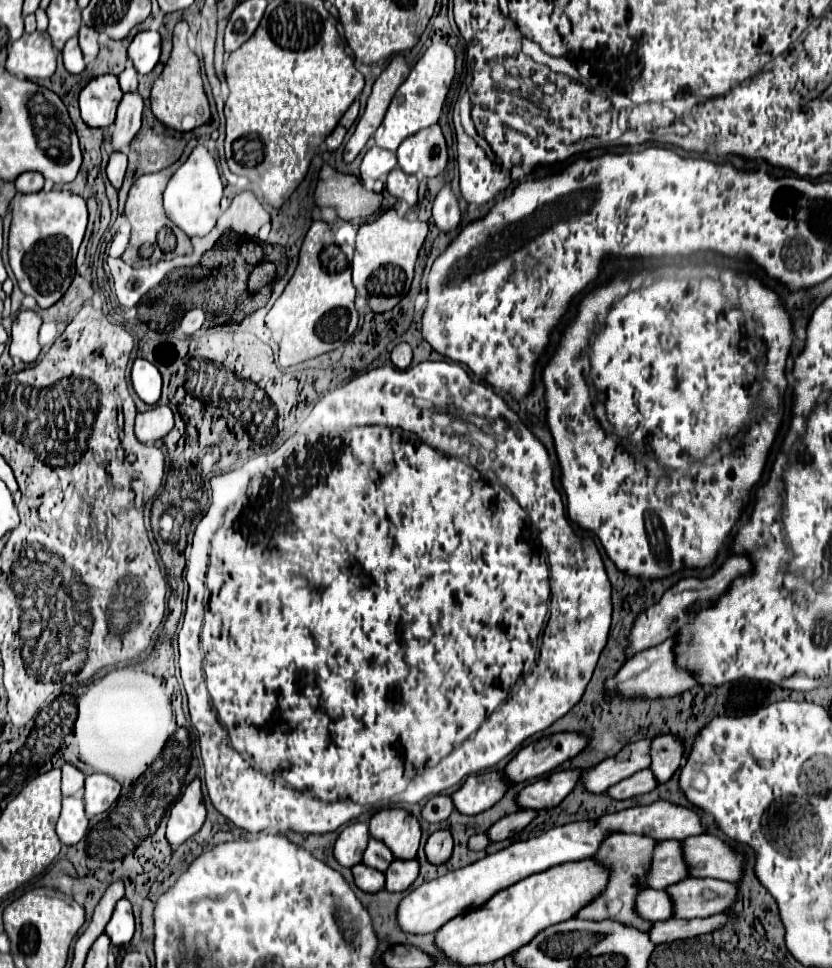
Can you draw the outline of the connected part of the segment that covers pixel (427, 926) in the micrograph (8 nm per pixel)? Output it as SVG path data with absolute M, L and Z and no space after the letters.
M580 821L580 823L568 823L564 827L554 827L534 839L516 841L494 855L478 859L472 865L450 871L450 873L414 889L410 895L406 895L400 901L398 911L396 911L396 923L404 933L412 933L412 935L436 933L452 917L466 913L470 909L478 909L492 895L496 895L498 891L514 885L516 881L524 879L532 873L546 871L560 863L592 857L596 853L598 845L606 839L606 835L608 833L596 831L594 821Z

